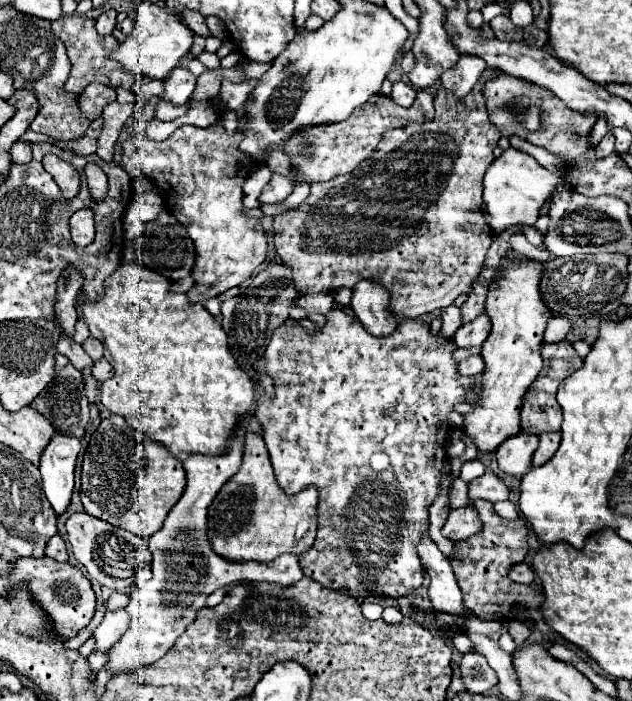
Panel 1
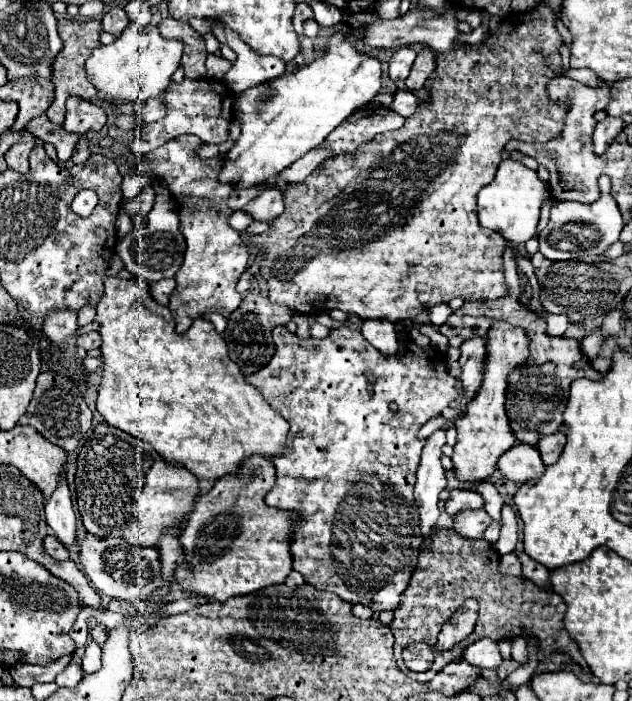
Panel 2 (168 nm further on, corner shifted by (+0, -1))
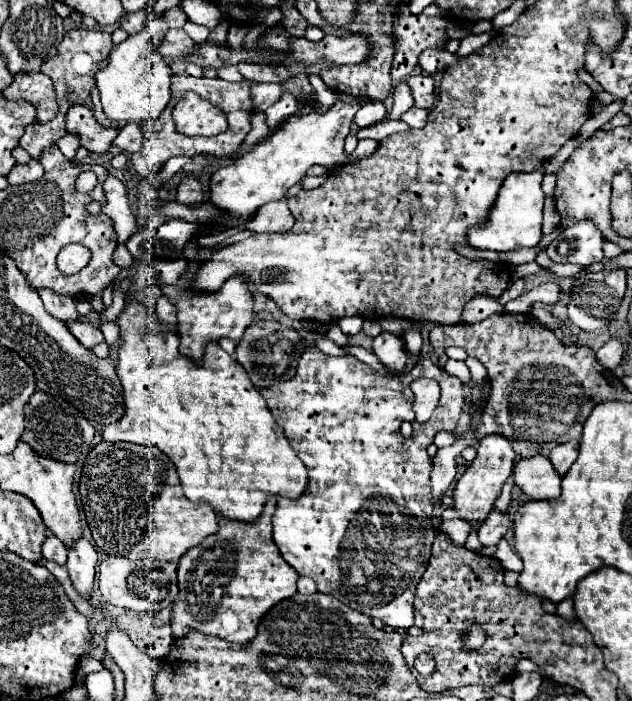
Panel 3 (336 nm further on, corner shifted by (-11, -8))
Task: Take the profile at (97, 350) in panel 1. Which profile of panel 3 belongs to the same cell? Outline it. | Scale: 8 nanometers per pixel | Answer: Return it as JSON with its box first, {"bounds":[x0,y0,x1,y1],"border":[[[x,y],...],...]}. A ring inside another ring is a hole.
{"bounds":[67,319,105,349],"border":[[[77,319],[77,321],[71,321],[67,325],[69,325],[71,333],[75,333],[75,337],[79,339],[79,343],[85,345],[87,349],[93,349],[95,345],[99,345],[99,343],[105,341],[101,329],[99,327],[93,327],[89,321],[79,321]]]}

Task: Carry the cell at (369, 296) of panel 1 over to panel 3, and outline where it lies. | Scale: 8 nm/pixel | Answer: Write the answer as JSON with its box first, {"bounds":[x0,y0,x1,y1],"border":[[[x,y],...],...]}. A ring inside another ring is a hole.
{"bounds":[373,331,407,371],"border":[[[381,331],[373,339],[373,353],[391,371],[401,371],[405,367],[405,363],[407,363],[407,349],[405,349],[403,339],[389,333],[389,331]]]}

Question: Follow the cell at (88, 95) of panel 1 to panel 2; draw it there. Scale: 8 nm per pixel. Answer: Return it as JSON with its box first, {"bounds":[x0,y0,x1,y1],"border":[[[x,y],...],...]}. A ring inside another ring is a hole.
{"bounds":[64,98,106,134],"border":[[[68,98],[66,100],[66,122],[64,128],[74,134],[88,134],[100,132],[106,126],[106,112],[104,108],[82,100],[82,98]]]}

